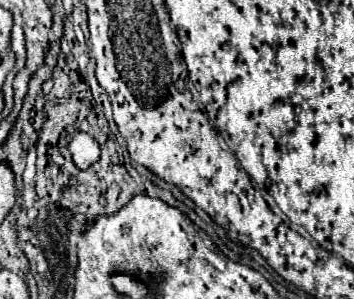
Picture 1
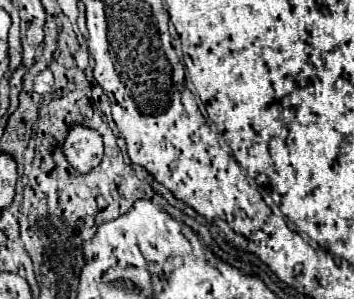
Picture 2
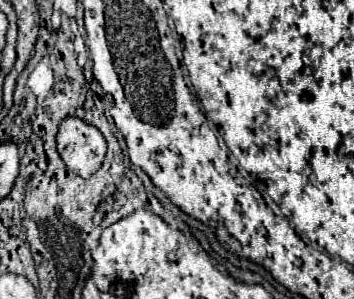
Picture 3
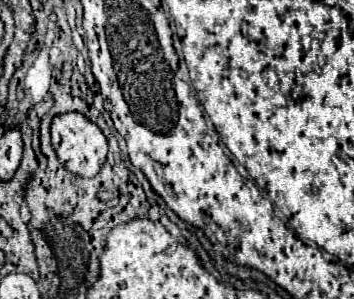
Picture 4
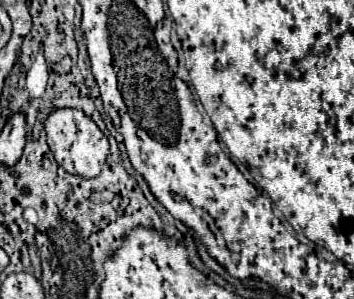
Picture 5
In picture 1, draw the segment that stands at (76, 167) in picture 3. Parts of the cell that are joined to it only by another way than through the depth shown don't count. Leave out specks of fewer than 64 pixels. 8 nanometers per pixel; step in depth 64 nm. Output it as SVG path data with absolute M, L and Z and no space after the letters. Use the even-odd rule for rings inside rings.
M84 132L76 134L70 142L70 152L72 152L72 158L74 158L74 164L80 168L80 170L86 170L92 162L98 160L100 156L100 148L96 144L96 140Z

